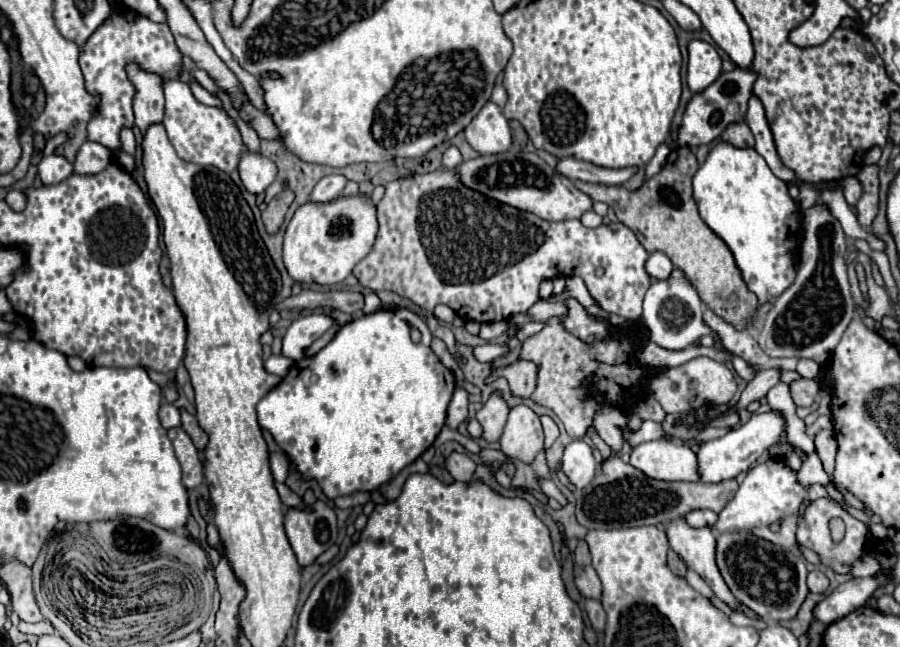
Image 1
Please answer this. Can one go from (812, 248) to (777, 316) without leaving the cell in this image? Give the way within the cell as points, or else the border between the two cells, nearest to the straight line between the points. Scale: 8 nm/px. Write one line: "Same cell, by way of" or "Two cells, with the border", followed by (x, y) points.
Same cell, by way of (792, 292), (779, 308)

